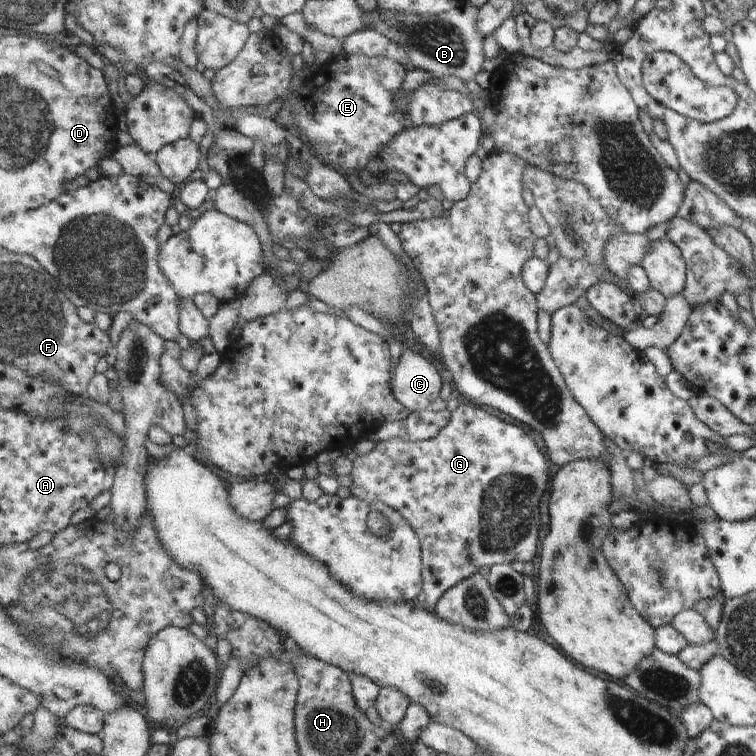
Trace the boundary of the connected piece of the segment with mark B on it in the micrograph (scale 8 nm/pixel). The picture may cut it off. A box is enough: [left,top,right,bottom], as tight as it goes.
[369,2,487,81]

